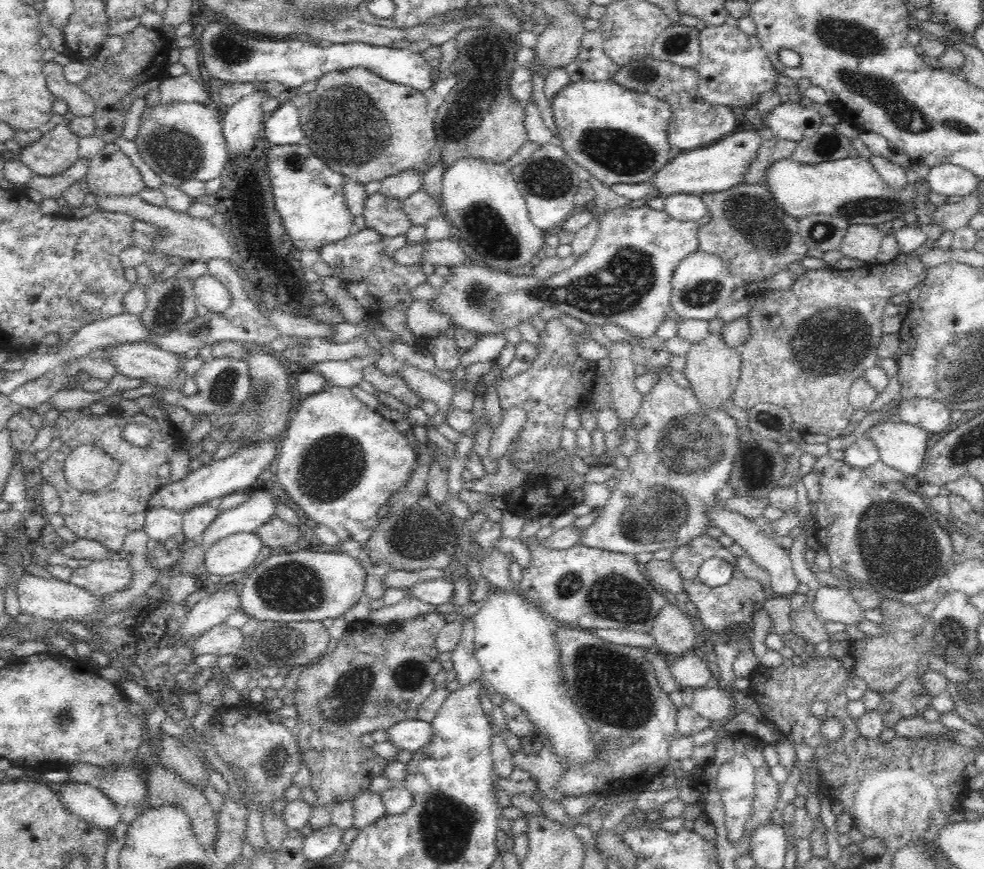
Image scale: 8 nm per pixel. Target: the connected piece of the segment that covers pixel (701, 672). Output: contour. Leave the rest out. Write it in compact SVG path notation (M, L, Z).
M696 654L670 658L667 671L670 672L671 679L681 688L693 690L706 687L706 683L713 676L709 672L706 660Z

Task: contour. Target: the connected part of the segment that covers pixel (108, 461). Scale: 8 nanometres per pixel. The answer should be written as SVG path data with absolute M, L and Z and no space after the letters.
M80 445L67 456L63 473L76 490L94 492L108 486L114 480L116 470L116 461L102 449Z

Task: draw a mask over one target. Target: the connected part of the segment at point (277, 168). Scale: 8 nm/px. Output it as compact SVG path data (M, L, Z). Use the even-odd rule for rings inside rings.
M306 144L300 146L278 146L268 152L268 172L272 179L272 189L275 200L275 211L279 214L283 222L288 237L292 239L294 247L301 252L318 251L322 246L336 244L352 236L352 224L354 215L349 209L348 201L345 197L344 184L346 177L338 171L326 166L317 154L308 148Z

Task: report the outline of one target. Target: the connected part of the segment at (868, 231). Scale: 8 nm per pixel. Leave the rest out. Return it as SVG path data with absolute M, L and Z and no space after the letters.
M850 226L839 249L842 256L864 262L875 259L880 252L885 234L875 226Z

